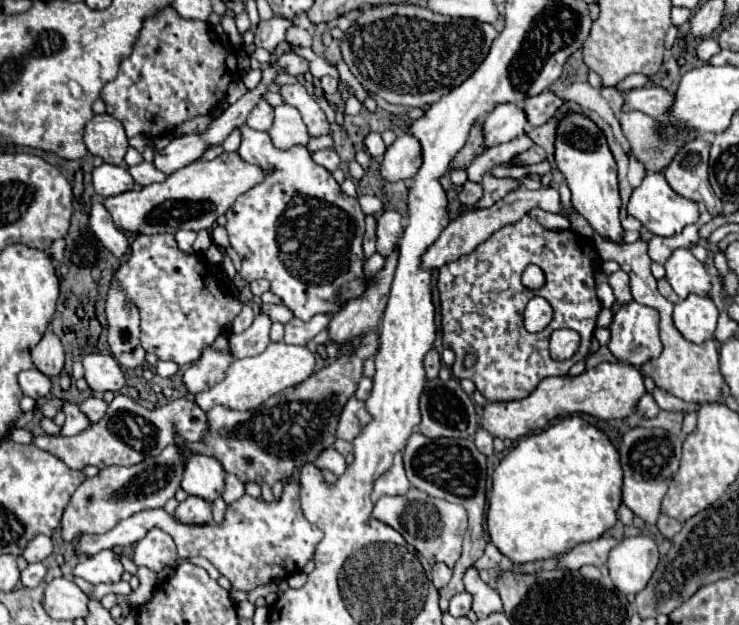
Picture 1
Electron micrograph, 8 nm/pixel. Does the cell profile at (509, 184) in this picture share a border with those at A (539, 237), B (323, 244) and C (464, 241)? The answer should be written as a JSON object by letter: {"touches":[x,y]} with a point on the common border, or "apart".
{"A":"apart","B":"apart","C":{"touches":[495,201]}}

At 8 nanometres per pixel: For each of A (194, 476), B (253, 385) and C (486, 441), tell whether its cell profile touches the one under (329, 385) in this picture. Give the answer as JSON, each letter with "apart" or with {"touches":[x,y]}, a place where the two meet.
{"A":{"touches":[208,455]},"B":{"touches":[263,401]},"C":"apart"}

